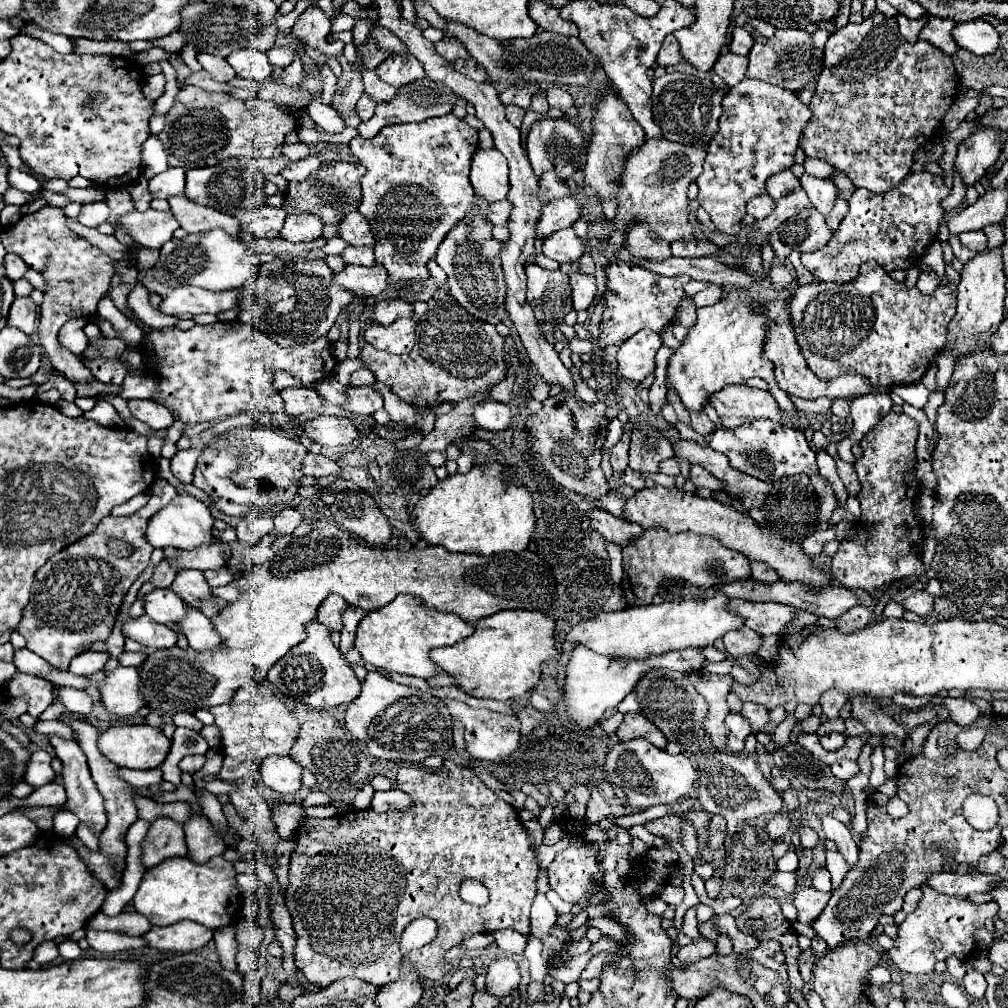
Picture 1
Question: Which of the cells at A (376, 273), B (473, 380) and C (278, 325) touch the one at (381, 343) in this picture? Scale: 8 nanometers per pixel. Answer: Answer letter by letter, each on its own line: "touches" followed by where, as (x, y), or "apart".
A: apart
B: touches (393, 353)
C: apart

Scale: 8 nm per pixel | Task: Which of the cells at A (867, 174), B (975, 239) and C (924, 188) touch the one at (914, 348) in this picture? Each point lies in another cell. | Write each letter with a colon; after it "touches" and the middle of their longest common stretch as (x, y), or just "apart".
A: apart
B: apart
C: touches (858, 272)

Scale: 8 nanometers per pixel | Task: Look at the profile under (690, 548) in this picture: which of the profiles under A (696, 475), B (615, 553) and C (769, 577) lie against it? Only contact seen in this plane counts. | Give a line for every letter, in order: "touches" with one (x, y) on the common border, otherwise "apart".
A: apart
B: touches (622, 565)
C: touches (750, 568)

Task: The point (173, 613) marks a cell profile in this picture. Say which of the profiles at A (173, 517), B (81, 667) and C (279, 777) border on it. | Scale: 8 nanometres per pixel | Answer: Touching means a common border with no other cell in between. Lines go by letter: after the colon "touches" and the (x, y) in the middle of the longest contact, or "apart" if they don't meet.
A: apart
B: apart
C: apart

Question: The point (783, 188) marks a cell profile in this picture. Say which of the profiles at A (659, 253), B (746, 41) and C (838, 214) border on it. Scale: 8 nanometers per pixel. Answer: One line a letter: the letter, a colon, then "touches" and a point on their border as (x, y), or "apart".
A: apart
B: apart
C: apart

